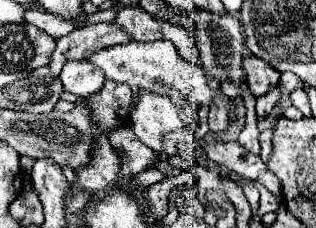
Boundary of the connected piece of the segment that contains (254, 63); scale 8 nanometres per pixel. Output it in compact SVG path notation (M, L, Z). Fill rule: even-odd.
M248 54L244 60L244 70L248 74L248 86L254 96L270 92L280 82L280 74L276 72L276 68L268 68L268 64L264 64L264 60L260 60L258 56Z

